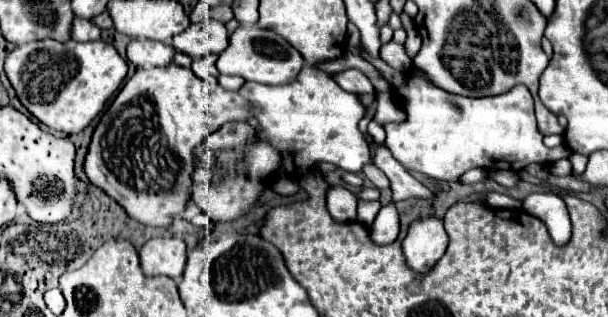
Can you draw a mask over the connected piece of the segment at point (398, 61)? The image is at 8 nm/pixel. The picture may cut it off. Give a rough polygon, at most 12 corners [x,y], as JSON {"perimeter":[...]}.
{"perimeter":[[394,41],[380,47],[380,57],[394,69],[408,73],[412,61],[404,45]]}

